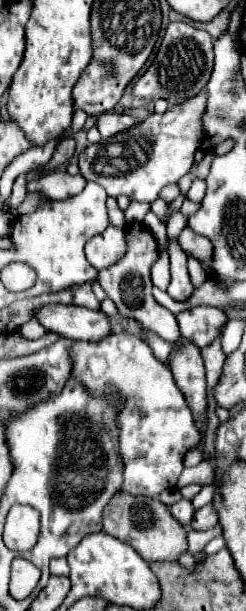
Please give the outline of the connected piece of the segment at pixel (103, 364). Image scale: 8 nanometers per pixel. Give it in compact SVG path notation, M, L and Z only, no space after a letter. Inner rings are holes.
M130 333L104 337L98 343L72 343L72 377L98 399L118 409L120 455L124 463L122 491L156 497L168 485L176 485L184 453L198 447L200 429L173 379L170 367L161 363L146 341Z

